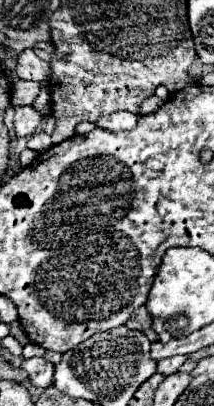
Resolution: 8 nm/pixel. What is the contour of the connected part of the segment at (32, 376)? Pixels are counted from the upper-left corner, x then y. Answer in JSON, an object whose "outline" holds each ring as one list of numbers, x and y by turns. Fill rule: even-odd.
{"outline":[[33,357,33,359,25,359,21,363,21,369,27,371,29,375,29,383,35,387,49,387,53,383,53,365,49,361,45,361,43,357]]}

